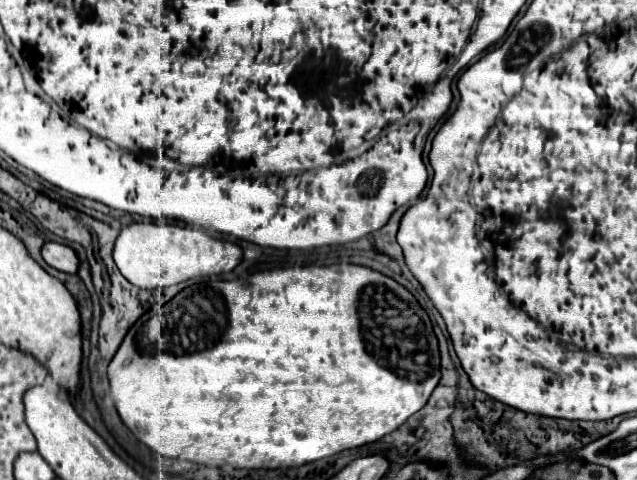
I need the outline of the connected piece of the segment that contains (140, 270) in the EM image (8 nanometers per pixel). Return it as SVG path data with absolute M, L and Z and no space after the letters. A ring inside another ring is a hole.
M134 222L122 228L116 246L114 262L118 270L134 286L158 290L172 284L186 282L194 276L212 276L234 270L242 260L242 248L234 242L212 238L204 230L190 226L176 226L166 222Z

